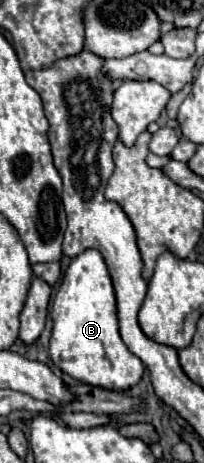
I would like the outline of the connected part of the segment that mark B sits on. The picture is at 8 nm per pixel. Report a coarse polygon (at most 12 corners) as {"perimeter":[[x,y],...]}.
{"perimeter":[[99,251],[71,259],[52,300],[51,361],[127,391],[143,363],[119,337]]}

